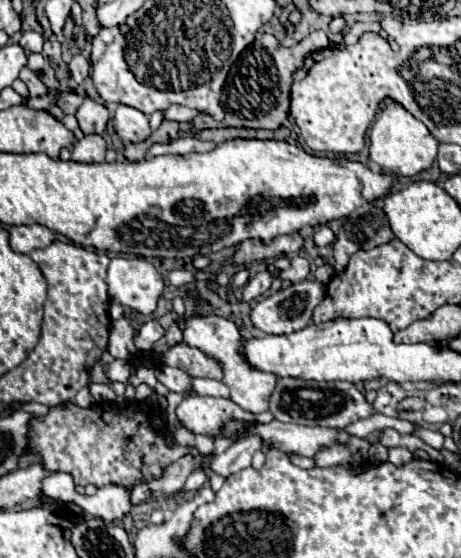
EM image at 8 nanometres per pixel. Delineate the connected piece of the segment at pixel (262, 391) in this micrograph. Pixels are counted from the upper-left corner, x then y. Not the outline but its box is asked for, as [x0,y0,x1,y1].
[184,313,276,413]

